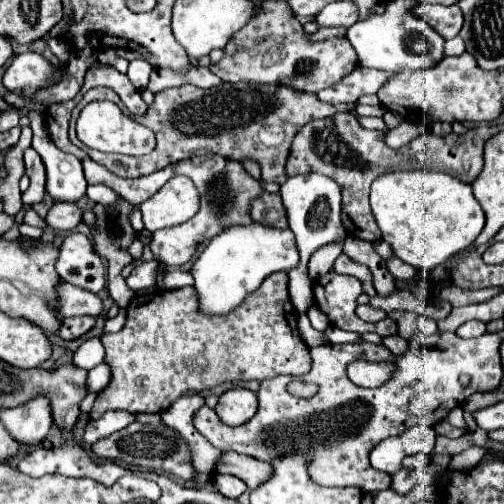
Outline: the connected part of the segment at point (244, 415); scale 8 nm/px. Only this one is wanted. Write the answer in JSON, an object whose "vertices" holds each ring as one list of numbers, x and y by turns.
{"vertices":[[244,387,228,389,220,395,216,413,226,425,242,425,250,421,250,417,258,411,258,399,256,393]]}

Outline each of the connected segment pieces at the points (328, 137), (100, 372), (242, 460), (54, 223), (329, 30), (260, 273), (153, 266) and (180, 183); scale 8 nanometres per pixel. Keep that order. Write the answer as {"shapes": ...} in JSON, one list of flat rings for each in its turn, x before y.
{"shapes":[[[336,113,332,117,316,119,316,121,310,121,308,125,304,125,296,133,288,161,286,161,286,175,288,177,316,171,316,173,322,173,322,175,334,179,342,189,344,227,346,227,348,235,370,241,370,243,374,243,382,237,380,229,376,225,376,219,372,215,370,203,368,203,368,193,370,193,372,181,380,173,424,167,424,165,414,161,416,149,412,149,412,145,406,145,400,149,390,149,384,143,384,137,386,135,380,131,364,129,352,113]],[[100,363,98,367,90,369,88,371,88,379,86,379,86,389,88,393,98,393,102,391,110,381,110,371,108,371,108,365,106,363]],[[226,451,220,457,220,465,216,465,216,473,228,473,242,479,250,489,262,485,272,475,272,465,266,461,258,461,248,455,238,455,234,451]],[[56,203,46,215,46,223,56,231,72,231,82,221,82,211,76,203]],[[326,27,320,28,316,33,307,35,307,37,312,41,322,41,330,37,344,36,345,34,346,29,344,27]],[[256,221,250,225,234,225,222,229,210,239,208,247,192,265,194,289,200,297,200,309,206,315,224,315,236,309,244,297,260,287,260,283,274,271,290,271,298,267,296,239,290,229,266,227]],[[156,259,152,261,142,261,138,263,132,273,126,277,126,285,132,289,132,291,140,291,140,289,146,289,146,287,154,287,156,285,156,277,158,277,158,271,160,271,160,263]],[[172,177,158,193,140,205,148,231,164,229,188,221,200,209,198,189,188,177]]]}

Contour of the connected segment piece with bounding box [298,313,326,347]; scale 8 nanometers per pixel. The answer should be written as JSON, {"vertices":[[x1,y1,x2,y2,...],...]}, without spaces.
{"vertices":[[298,313,298,331,300,331,300,337,310,343,310,347,316,347,316,345,324,345,324,337,320,331,314,331,312,325,310,325,310,319,306,313]]}

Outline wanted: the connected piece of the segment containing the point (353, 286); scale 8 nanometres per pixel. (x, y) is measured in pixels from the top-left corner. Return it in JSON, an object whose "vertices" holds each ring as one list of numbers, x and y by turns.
{"vertices":[[334,271,318,277,314,281,314,301,320,305,322,313,328,315,330,323,354,333,374,331,380,337,396,335,398,325,392,319,382,319,378,323,364,323,356,315,356,299,362,295,362,285,356,277,338,275]]}

